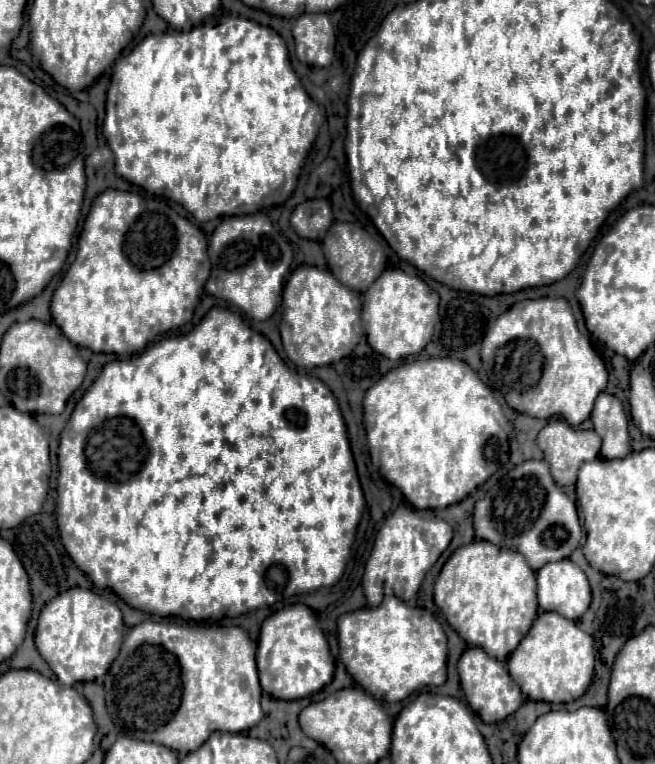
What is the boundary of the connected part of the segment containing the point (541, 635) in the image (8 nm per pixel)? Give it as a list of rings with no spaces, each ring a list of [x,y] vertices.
[[[541,612],[527,636],[509,656],[509,674],[519,684],[523,696],[529,700],[543,700],[549,704],[573,702],[583,696],[593,678],[593,638],[583,632],[573,620],[557,612]]]

